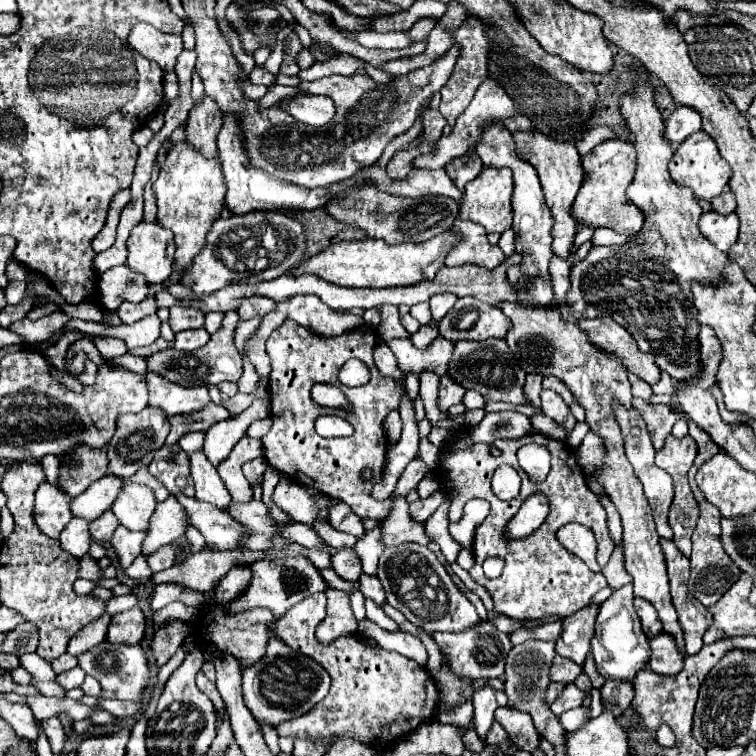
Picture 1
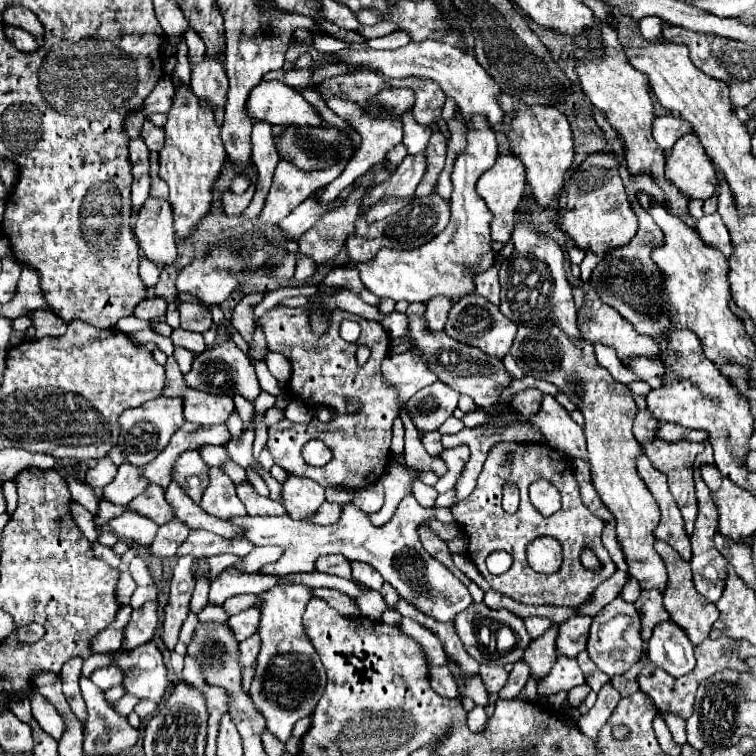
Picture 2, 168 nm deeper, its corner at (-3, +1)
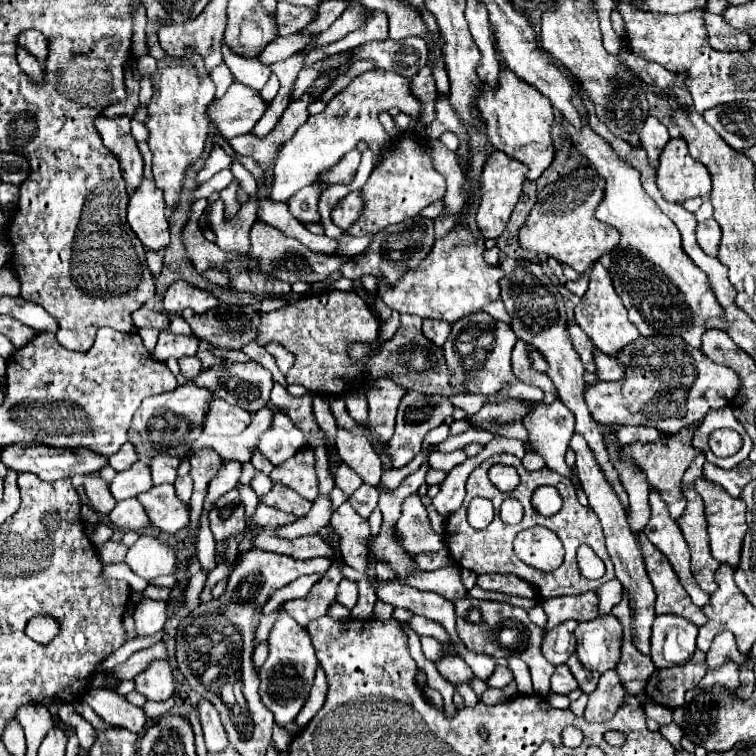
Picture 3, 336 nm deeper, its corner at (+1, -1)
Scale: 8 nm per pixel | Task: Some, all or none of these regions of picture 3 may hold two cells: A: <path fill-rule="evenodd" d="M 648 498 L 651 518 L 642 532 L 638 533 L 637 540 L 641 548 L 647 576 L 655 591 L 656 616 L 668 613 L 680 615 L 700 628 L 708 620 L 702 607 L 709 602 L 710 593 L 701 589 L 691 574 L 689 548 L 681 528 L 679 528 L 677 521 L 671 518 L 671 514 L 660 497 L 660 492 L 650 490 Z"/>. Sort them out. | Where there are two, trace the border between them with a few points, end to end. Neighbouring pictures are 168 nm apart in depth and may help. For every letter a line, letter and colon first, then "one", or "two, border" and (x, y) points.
A: two, border (643, 531), (647, 539), (668, 560), (670, 567), (692, 602), (701, 608)

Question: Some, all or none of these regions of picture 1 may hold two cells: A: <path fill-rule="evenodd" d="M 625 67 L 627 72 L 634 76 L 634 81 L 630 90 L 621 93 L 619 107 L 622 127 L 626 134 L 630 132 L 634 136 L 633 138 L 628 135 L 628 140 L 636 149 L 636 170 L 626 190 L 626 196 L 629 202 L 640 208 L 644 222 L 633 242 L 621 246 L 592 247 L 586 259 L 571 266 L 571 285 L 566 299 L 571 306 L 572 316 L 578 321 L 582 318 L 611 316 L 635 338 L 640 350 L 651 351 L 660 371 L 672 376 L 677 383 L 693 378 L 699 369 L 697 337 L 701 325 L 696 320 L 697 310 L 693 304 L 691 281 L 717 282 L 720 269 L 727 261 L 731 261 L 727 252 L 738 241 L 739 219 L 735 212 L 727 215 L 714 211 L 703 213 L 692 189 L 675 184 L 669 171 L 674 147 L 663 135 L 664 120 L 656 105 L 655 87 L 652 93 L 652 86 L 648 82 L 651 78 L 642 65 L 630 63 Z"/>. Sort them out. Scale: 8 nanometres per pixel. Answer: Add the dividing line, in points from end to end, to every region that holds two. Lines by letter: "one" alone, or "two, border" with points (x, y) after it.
A: two, border (703, 213), (698, 220), (699, 231), (726, 253)

